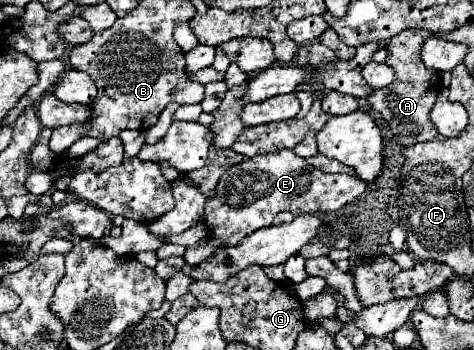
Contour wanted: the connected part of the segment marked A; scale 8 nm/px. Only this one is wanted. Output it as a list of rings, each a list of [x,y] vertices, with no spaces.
[[[410,28],[410,30],[402,30],[394,38],[390,38],[388,40],[388,46],[386,46],[386,52],[388,52],[386,64],[394,68],[396,82],[392,82],[386,88],[374,90],[374,94],[370,94],[370,98],[368,98],[368,102],[390,124],[390,130],[394,132],[396,140],[402,146],[412,146],[416,142],[426,142],[426,140],[432,140],[438,134],[434,130],[428,114],[430,114],[430,108],[436,102],[436,96],[438,96],[438,90],[440,90],[440,76],[438,76],[436,70],[430,70],[422,62],[422,58],[420,58],[422,44],[430,36],[432,36],[430,30]]]

